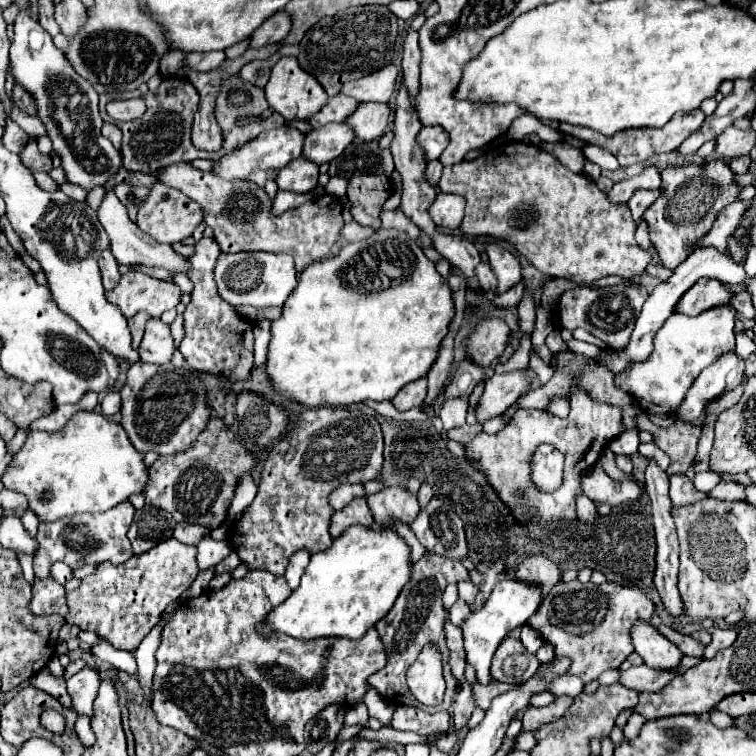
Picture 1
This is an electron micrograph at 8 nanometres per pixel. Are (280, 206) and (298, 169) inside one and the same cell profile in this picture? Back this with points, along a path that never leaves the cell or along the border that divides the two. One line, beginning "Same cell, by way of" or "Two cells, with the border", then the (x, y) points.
Two cells, with the border (279, 190), (286, 190), (301, 194), (306, 194), (307, 192), (313, 191)

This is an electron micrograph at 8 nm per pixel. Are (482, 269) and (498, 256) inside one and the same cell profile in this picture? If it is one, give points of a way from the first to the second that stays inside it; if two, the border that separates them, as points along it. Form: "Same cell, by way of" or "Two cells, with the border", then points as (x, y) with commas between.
Two cells, with the border (489, 261), (489, 264), (491, 265), (493, 272), (497, 275), (497, 293)

